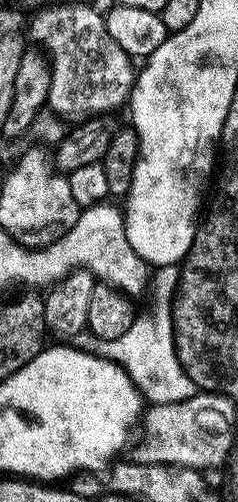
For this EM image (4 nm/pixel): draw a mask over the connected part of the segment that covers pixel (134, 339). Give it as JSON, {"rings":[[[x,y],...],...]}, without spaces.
{"rings":[[[157,266],[150,279],[150,287],[150,293],[153,293],[158,303],[158,309],[154,313],[144,319],[135,318],[130,330],[119,339],[102,340],[89,336],[86,345],[91,352],[98,353],[101,357],[109,358],[122,366],[149,404],[165,405],[182,402],[192,398],[198,390],[193,380],[185,374],[176,353],[171,304],[174,297],[173,266]]]}

